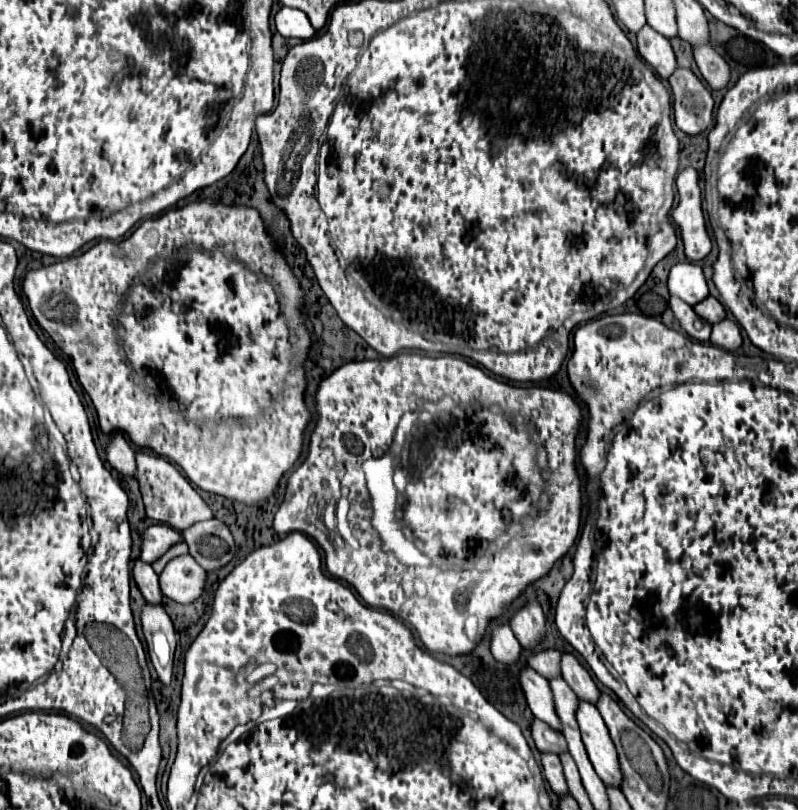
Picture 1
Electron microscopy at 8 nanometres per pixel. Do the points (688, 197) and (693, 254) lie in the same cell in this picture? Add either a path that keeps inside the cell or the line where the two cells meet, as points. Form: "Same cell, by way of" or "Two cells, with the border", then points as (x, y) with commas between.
Same cell, by way of (688, 226)

